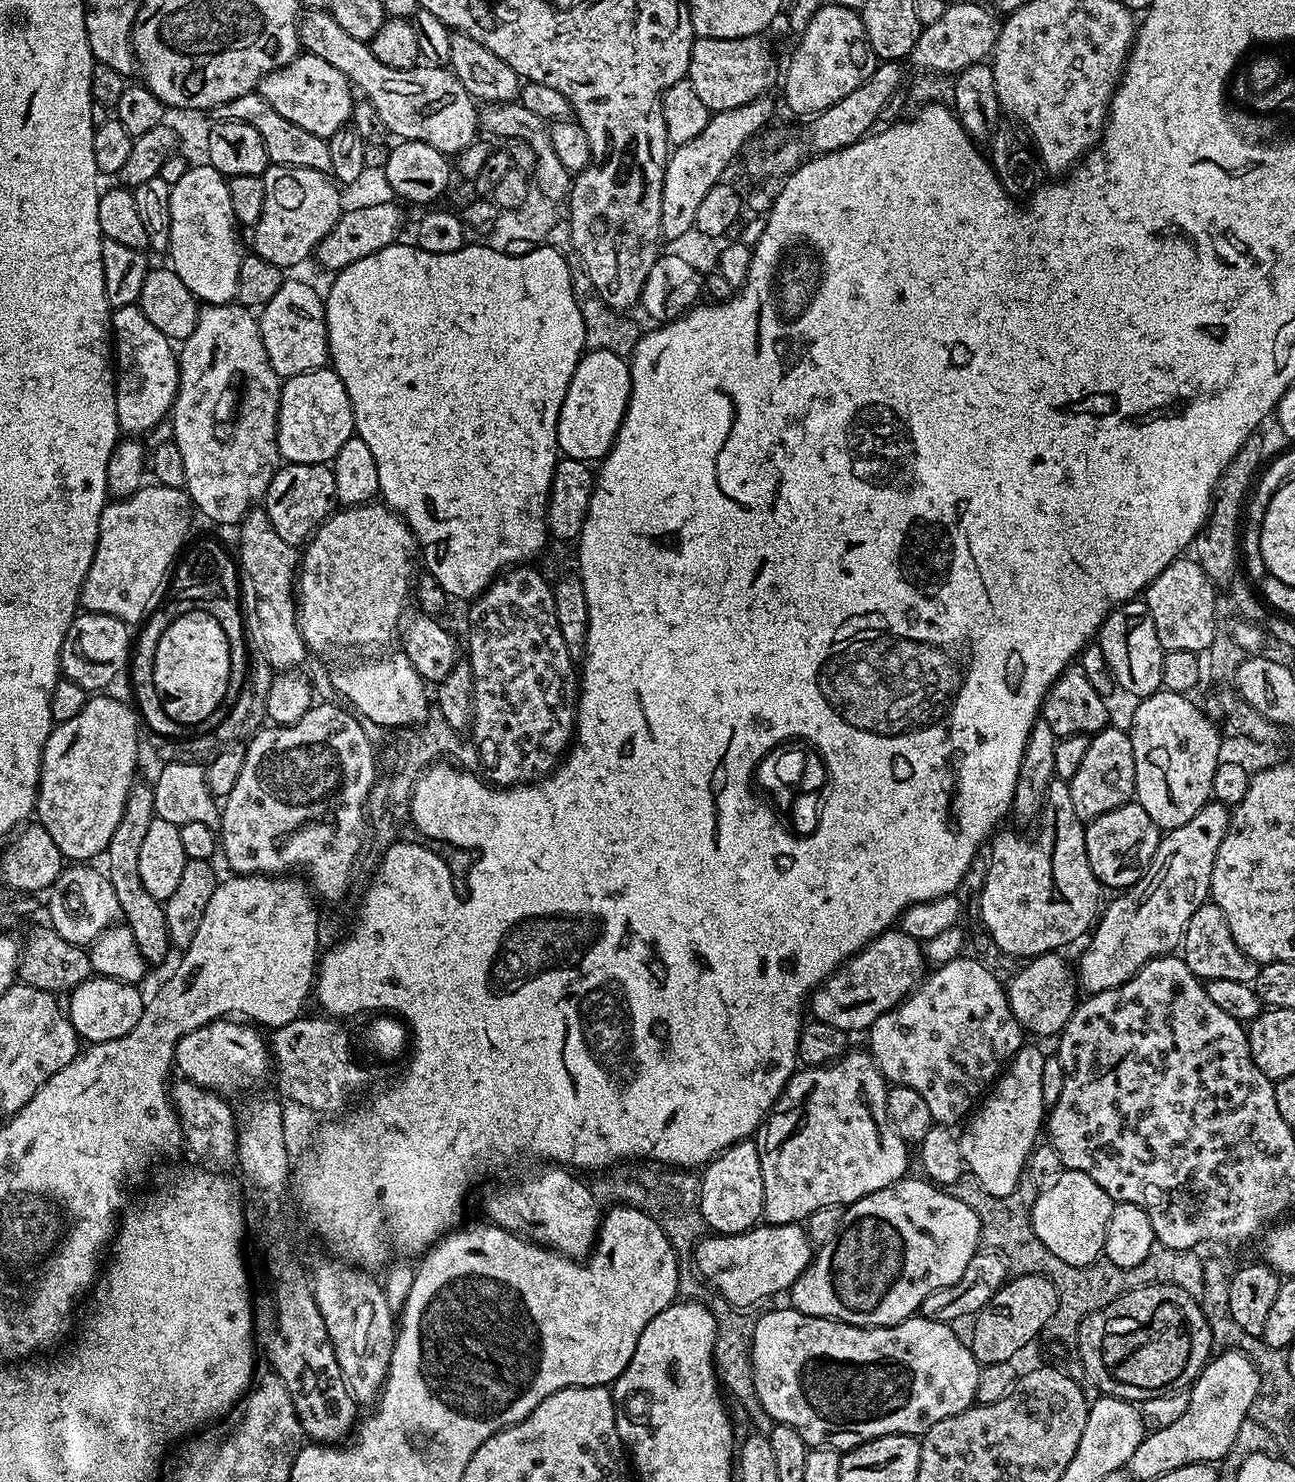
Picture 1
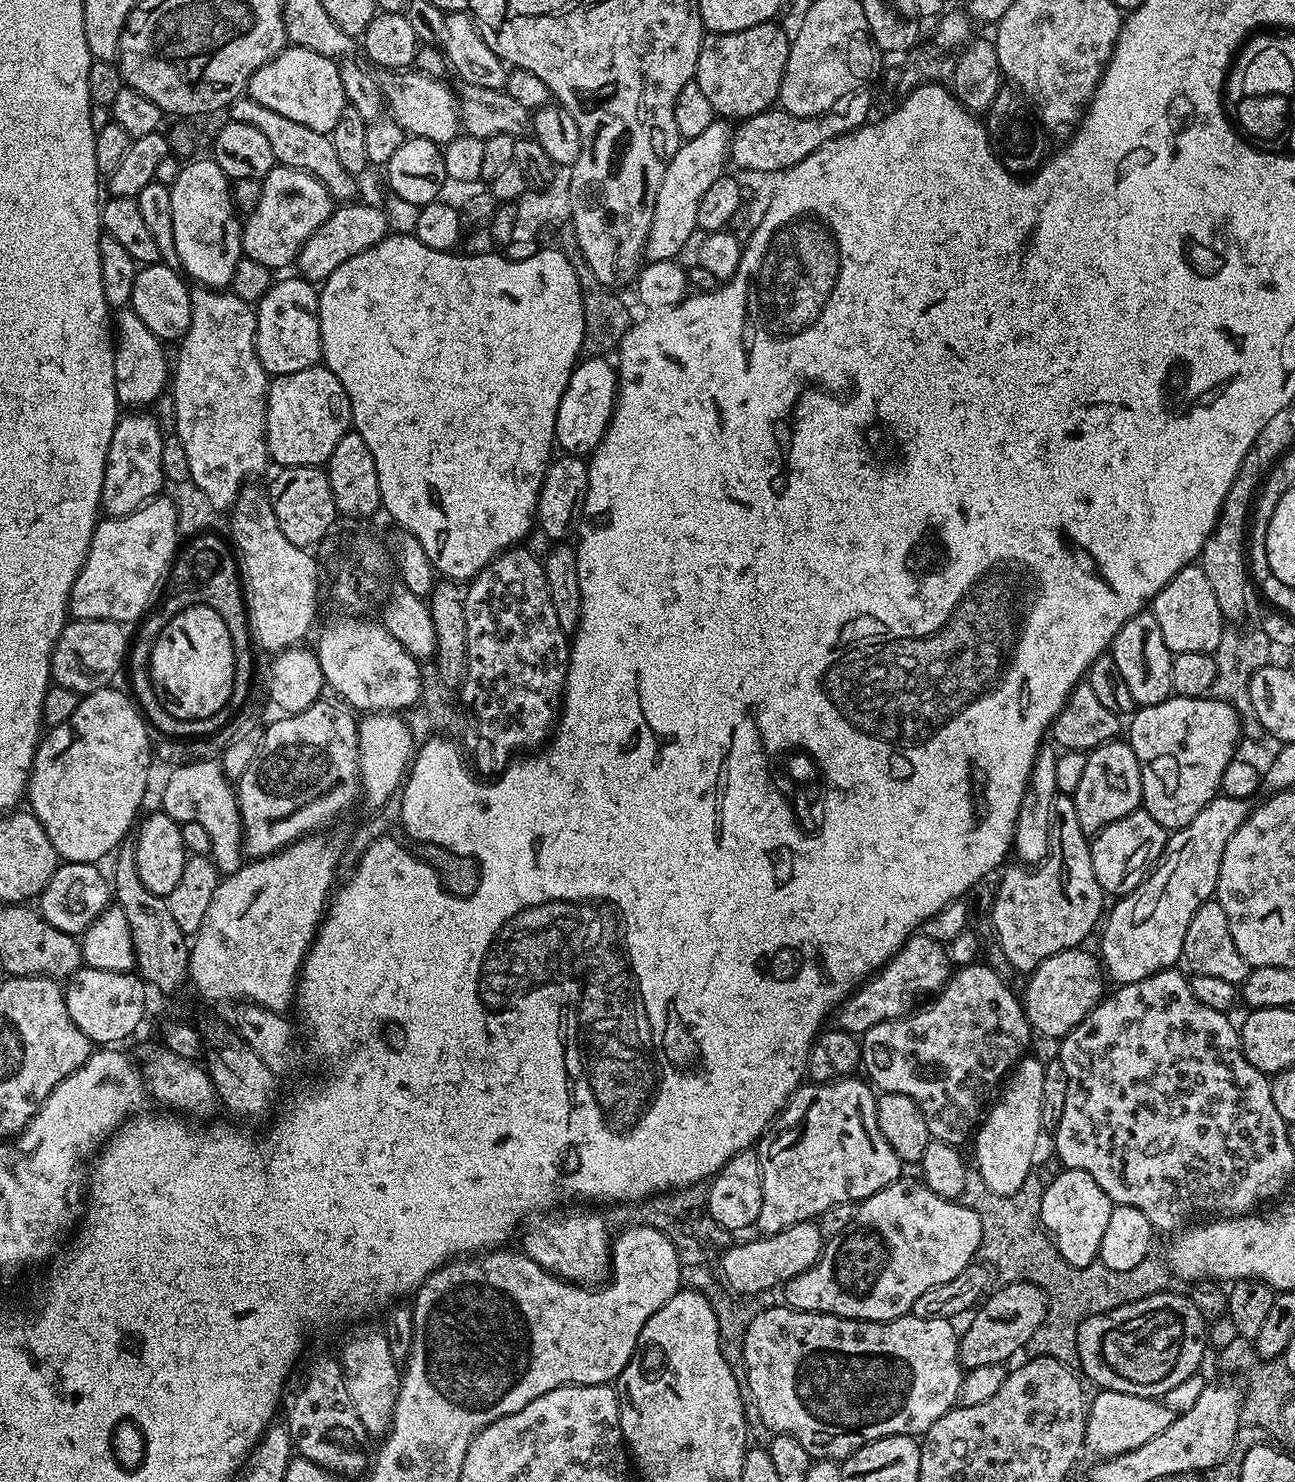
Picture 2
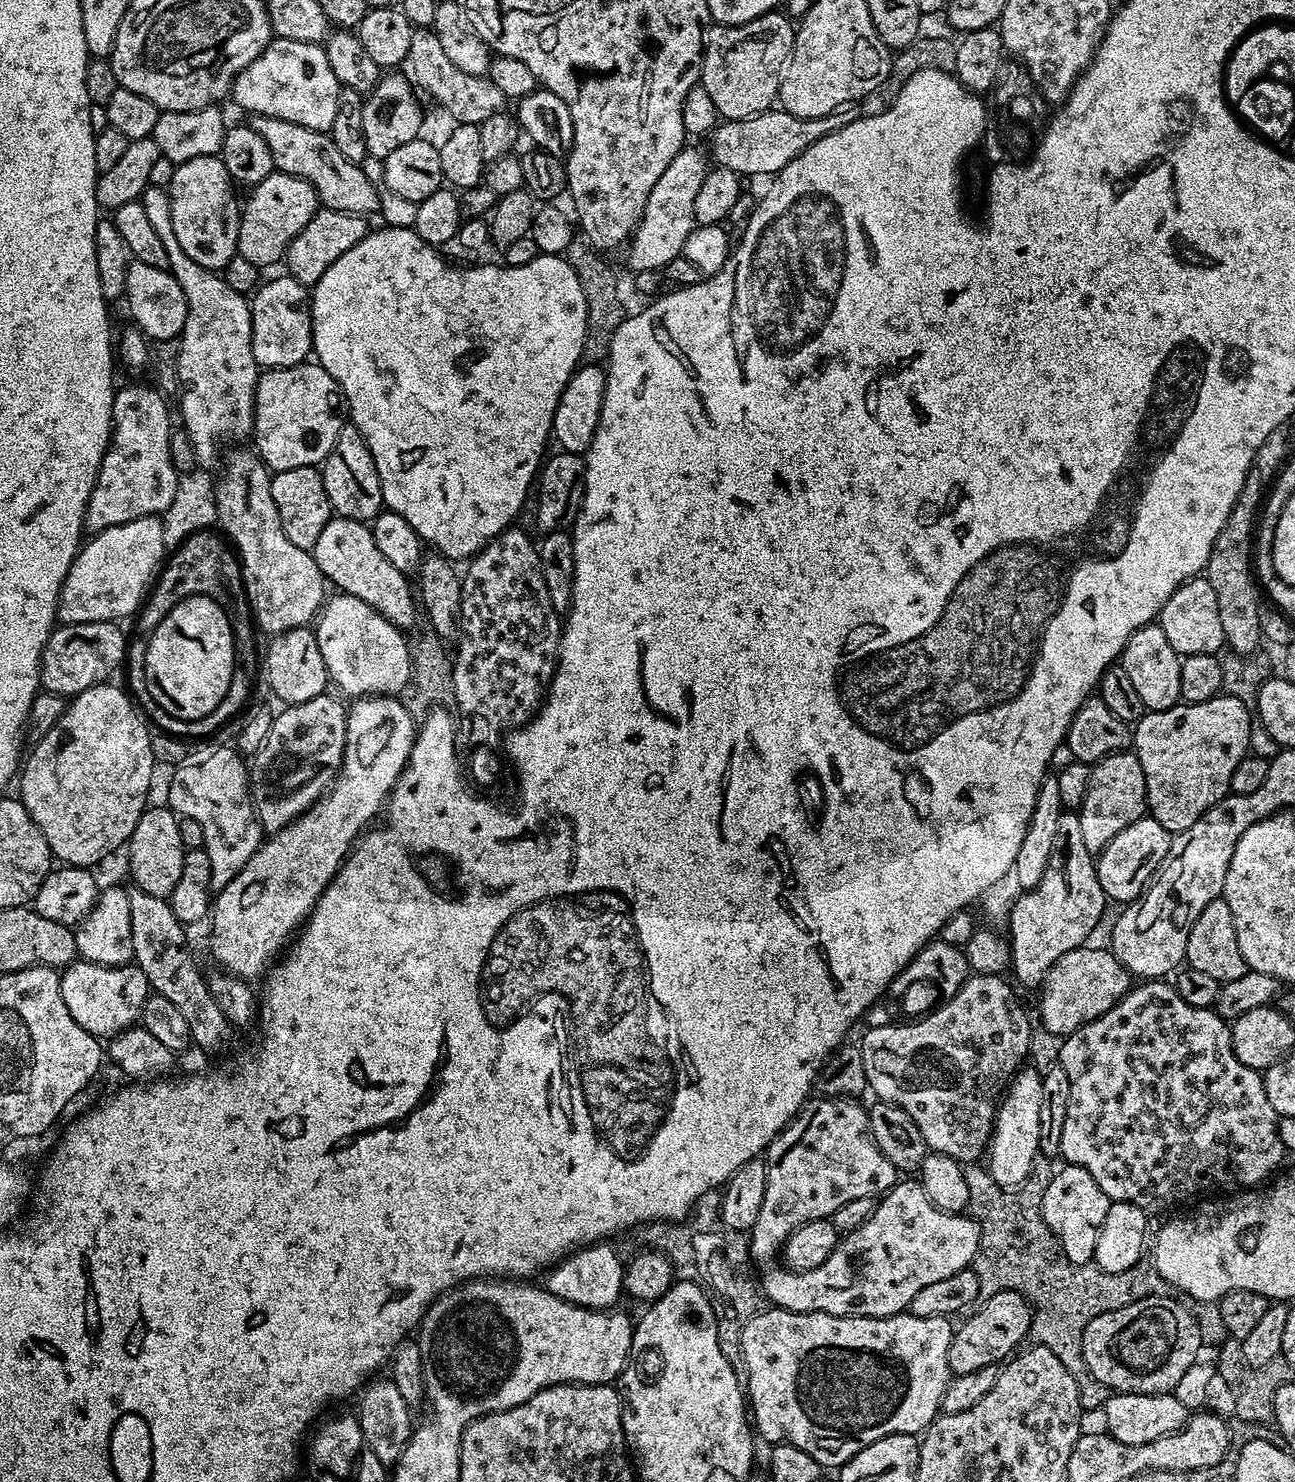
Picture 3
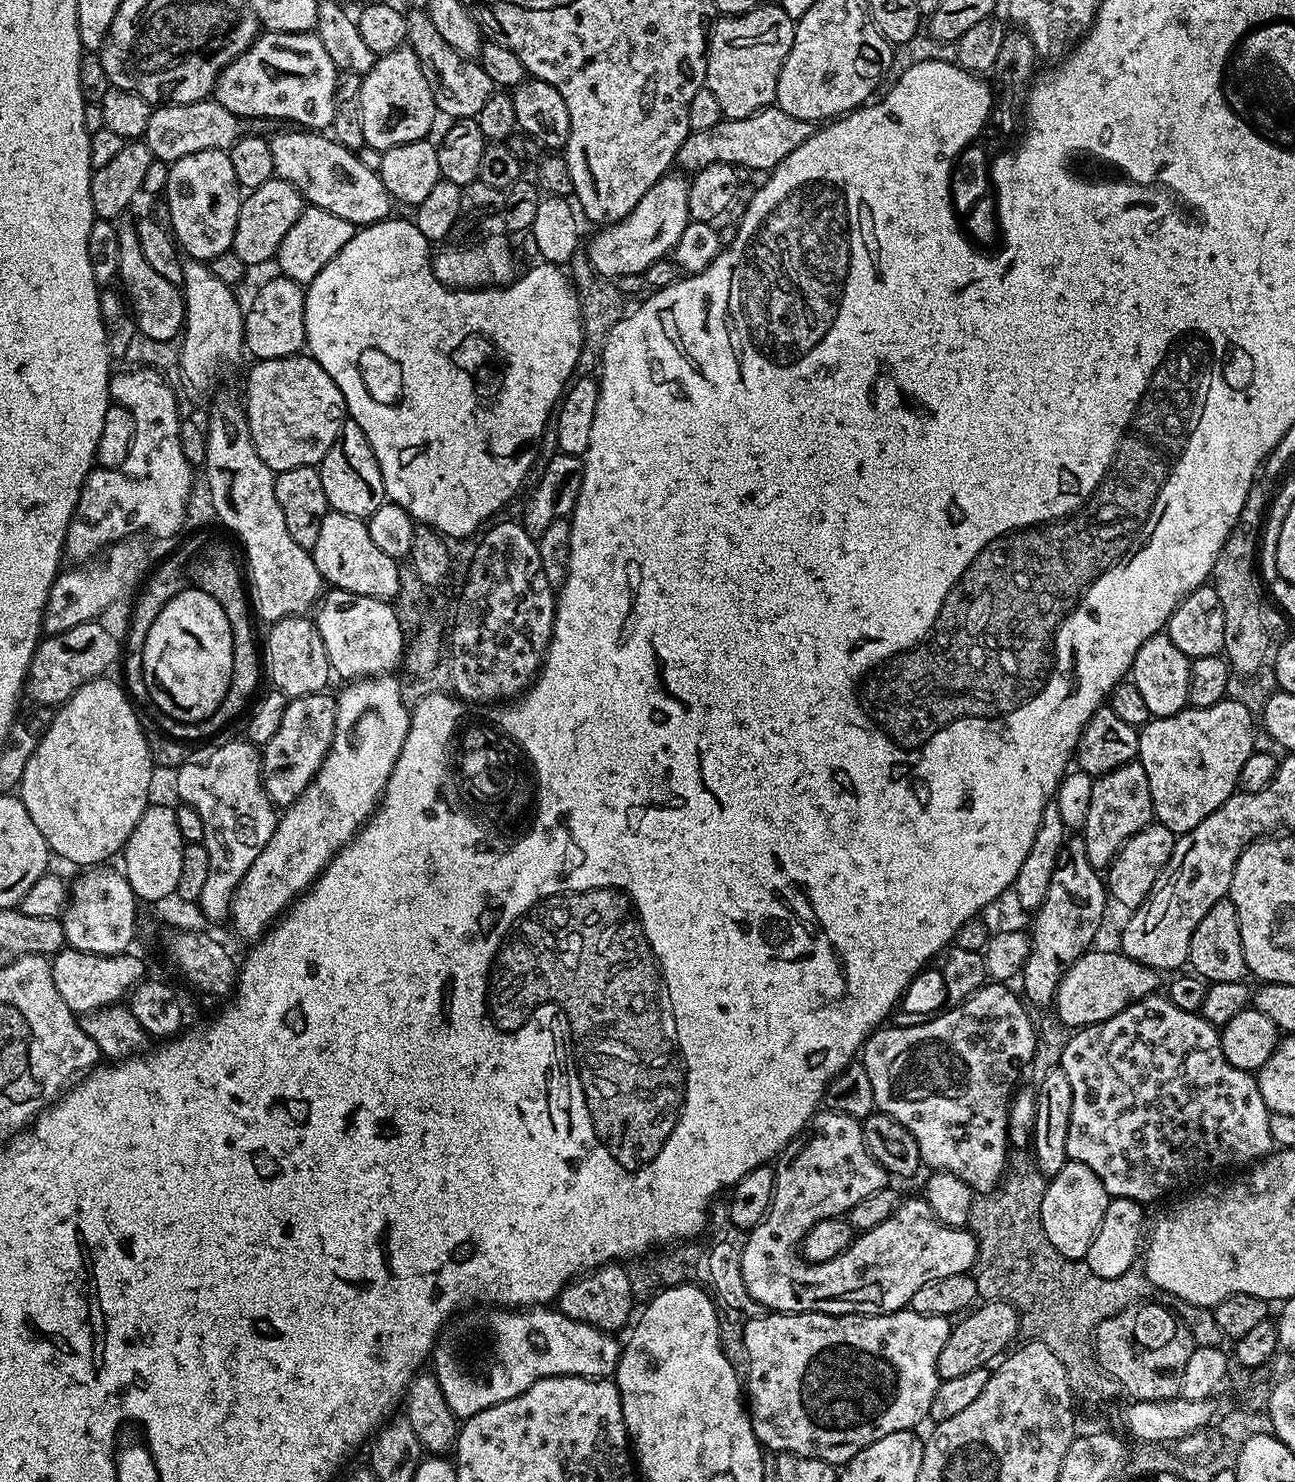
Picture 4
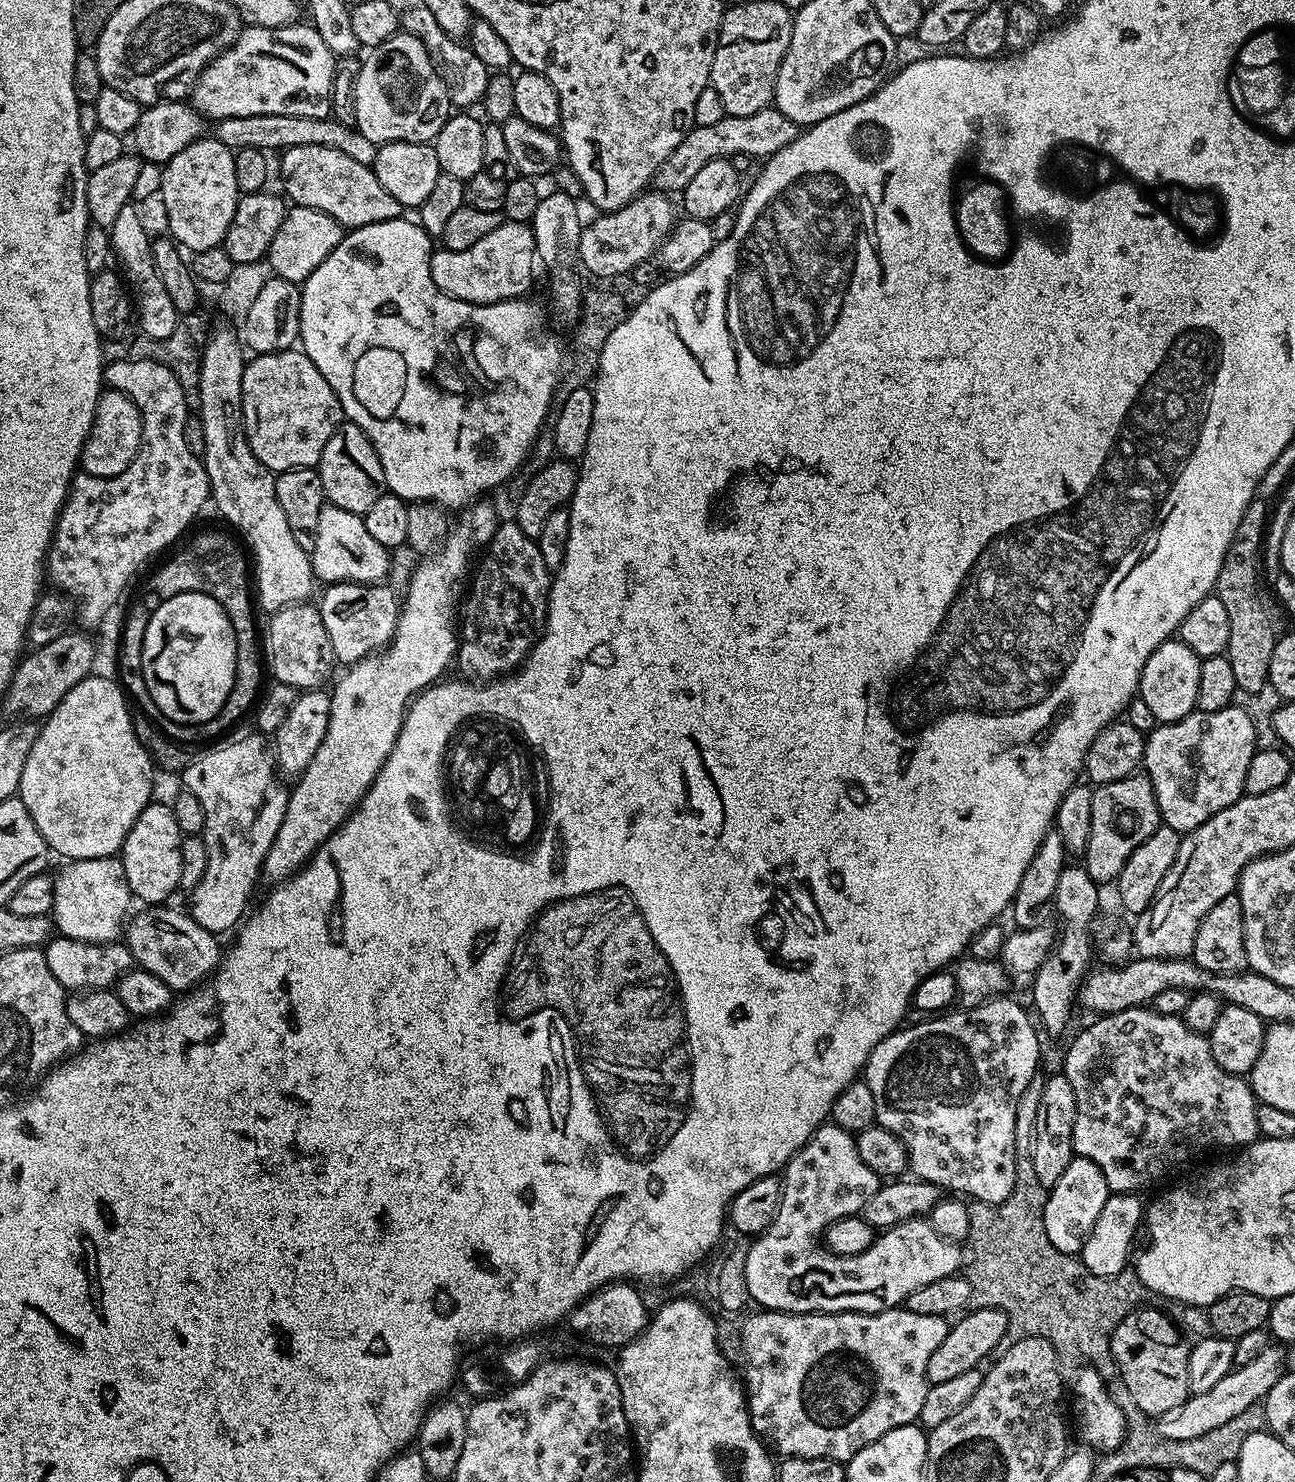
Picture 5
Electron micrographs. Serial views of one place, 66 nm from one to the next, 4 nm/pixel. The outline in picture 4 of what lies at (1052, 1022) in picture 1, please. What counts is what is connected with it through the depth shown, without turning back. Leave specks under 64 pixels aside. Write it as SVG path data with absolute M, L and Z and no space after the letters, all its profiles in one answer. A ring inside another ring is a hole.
M1119 950L1096 951L1083 952L1066 970L1056 991L1054 1016L1057 1021L1071 1030L1088 1028L1092 1024L1106 1022L1114 1018L1114 1014L1126 1010L1126 1006L1153 995L1157 991L1157 969L1146 966Z

